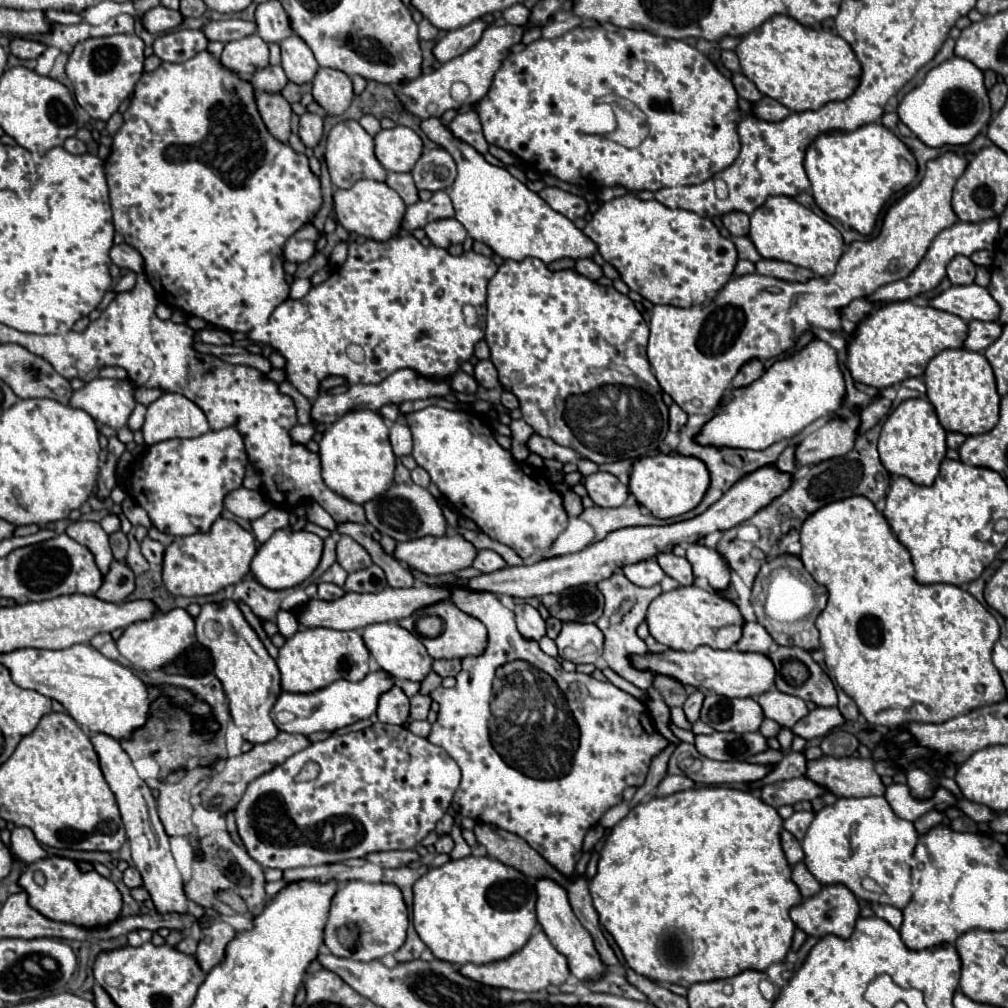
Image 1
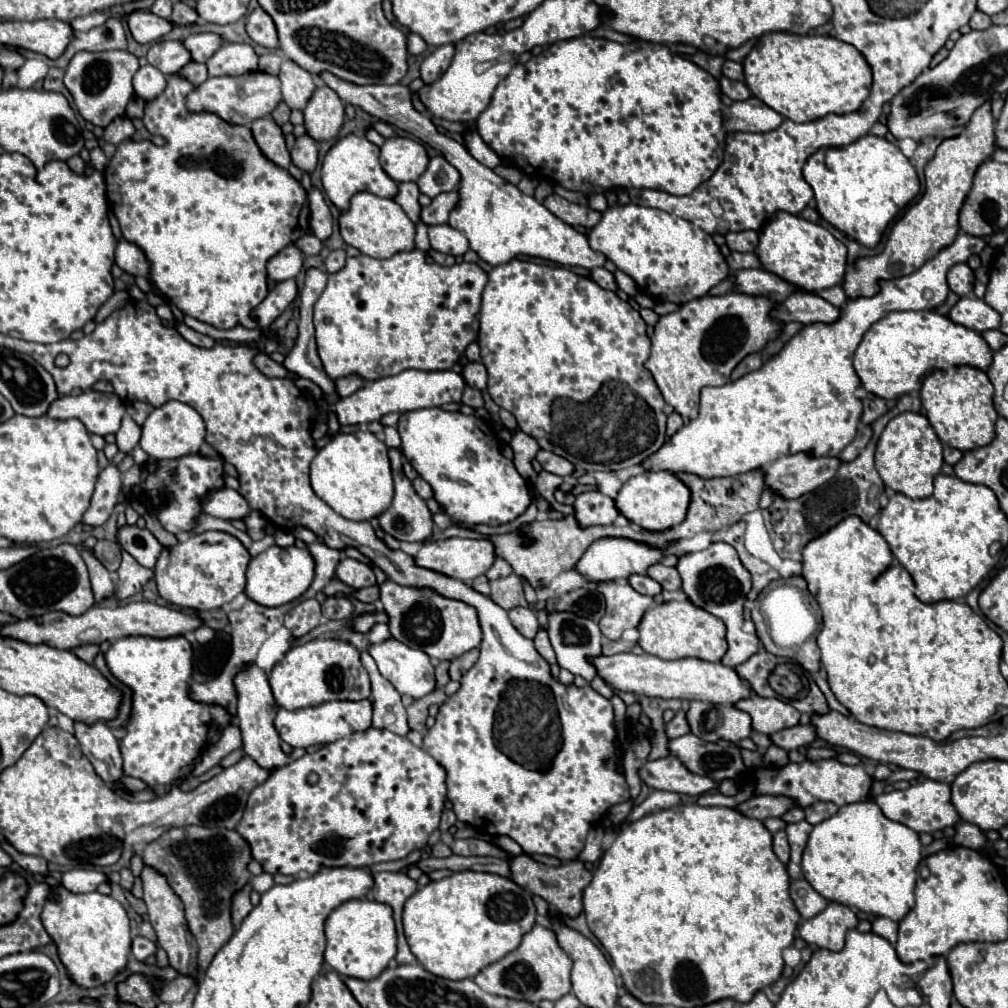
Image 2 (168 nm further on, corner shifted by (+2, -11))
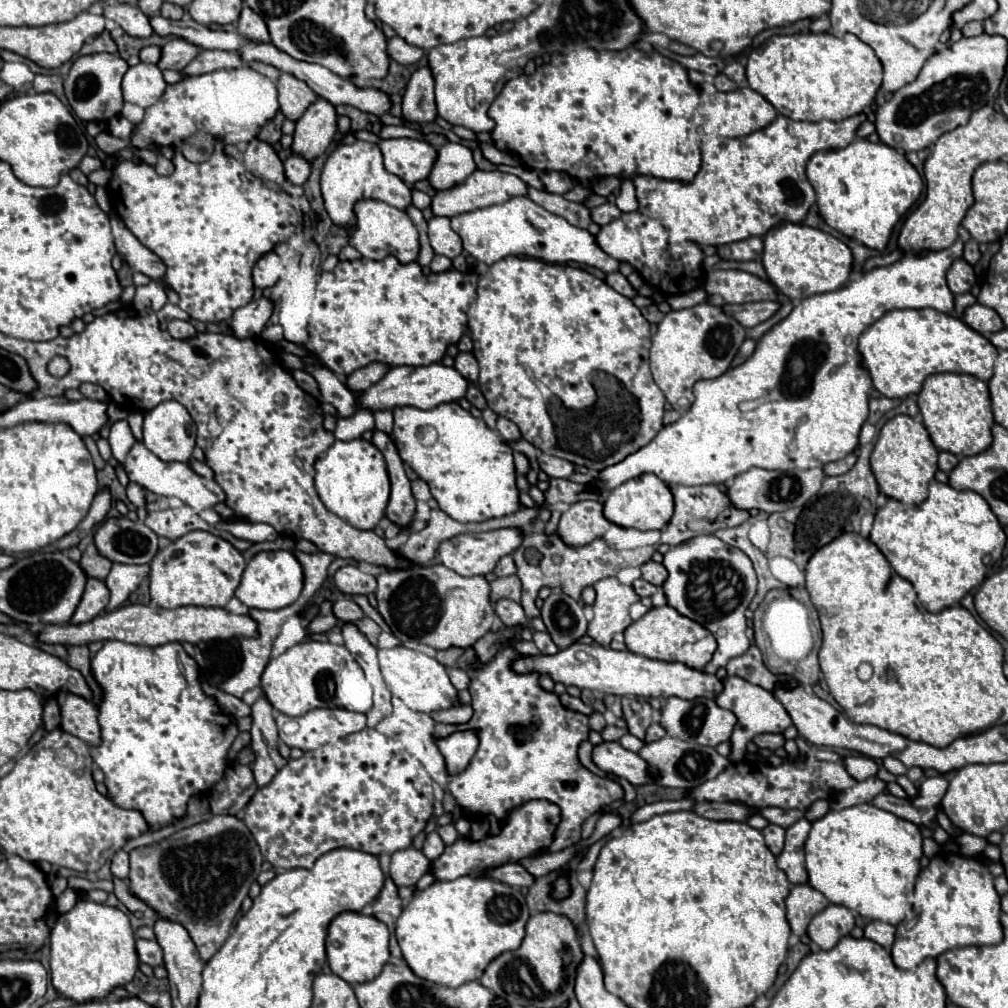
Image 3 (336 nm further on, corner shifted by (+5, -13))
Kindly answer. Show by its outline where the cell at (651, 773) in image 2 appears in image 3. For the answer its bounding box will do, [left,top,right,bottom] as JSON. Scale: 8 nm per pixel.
[592,742,652,786]

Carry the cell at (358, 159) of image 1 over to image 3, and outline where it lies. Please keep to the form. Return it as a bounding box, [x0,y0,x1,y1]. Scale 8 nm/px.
[322,140,412,228]

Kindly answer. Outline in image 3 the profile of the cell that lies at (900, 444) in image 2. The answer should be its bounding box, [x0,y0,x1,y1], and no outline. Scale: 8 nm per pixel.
[870,416,938,506]

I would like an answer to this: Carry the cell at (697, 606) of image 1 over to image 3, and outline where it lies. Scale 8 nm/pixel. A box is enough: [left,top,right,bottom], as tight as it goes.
[624,606,716,670]

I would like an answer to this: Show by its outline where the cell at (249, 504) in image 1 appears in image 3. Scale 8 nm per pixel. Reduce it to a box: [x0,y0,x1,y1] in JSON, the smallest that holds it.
[124,442,224,512]

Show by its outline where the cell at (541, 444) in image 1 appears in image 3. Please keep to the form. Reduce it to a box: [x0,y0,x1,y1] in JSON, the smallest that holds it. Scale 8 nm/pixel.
[538,454,574,478]

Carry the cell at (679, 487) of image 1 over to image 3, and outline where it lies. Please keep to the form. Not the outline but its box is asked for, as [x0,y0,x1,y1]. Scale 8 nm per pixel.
[604,474,674,530]

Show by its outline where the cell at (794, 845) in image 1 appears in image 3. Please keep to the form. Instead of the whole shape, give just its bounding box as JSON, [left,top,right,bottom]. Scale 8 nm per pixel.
[762,824,784,856]

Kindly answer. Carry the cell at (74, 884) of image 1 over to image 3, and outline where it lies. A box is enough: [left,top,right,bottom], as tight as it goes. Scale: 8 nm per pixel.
[50,898,138,1004]

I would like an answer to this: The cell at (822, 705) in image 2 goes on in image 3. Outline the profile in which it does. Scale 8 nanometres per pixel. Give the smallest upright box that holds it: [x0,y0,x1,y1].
[726,644,796,692]

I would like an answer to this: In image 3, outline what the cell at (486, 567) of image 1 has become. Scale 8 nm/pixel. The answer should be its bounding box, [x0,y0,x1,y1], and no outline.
[494,556,516,576]

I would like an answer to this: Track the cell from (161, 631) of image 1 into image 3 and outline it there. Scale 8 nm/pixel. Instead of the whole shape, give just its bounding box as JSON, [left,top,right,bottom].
[88,640,238,830]

